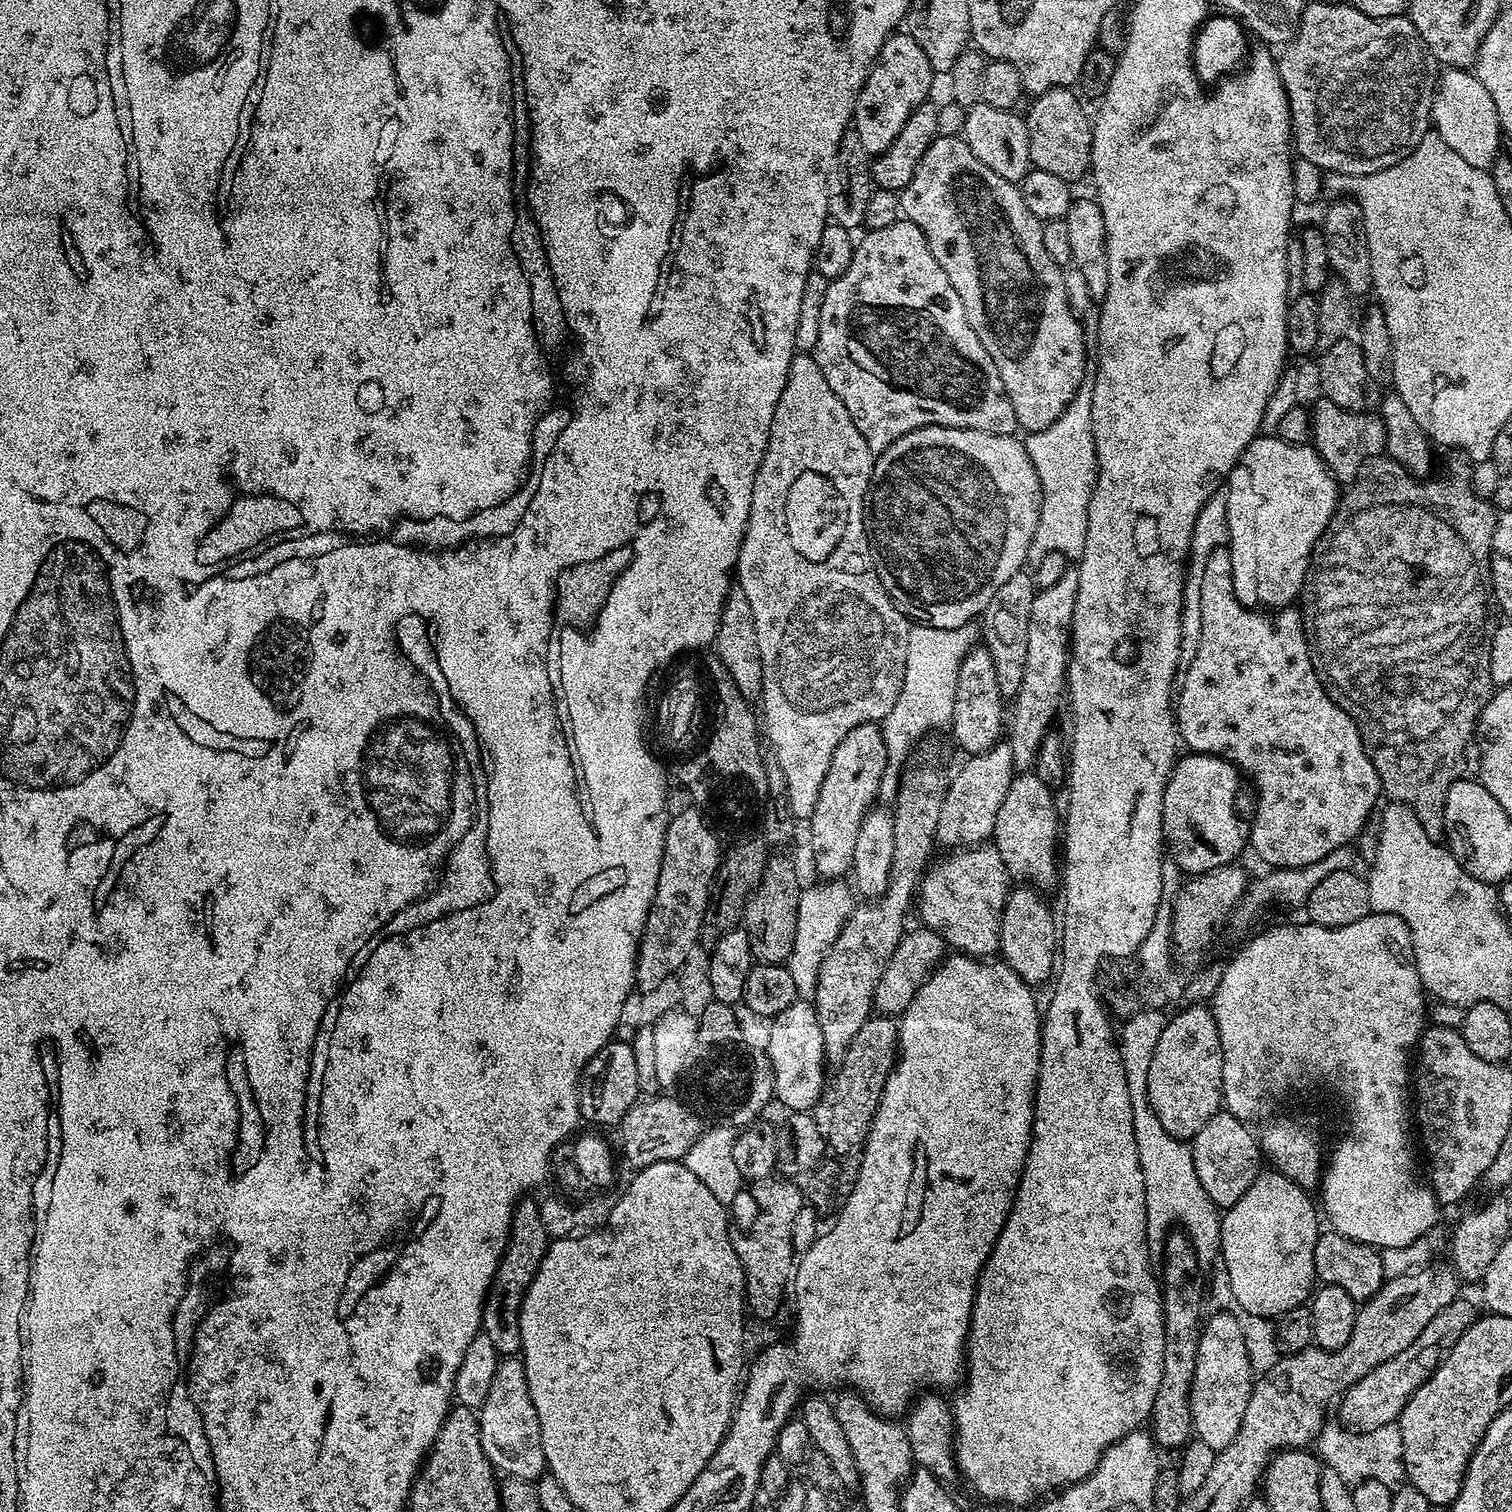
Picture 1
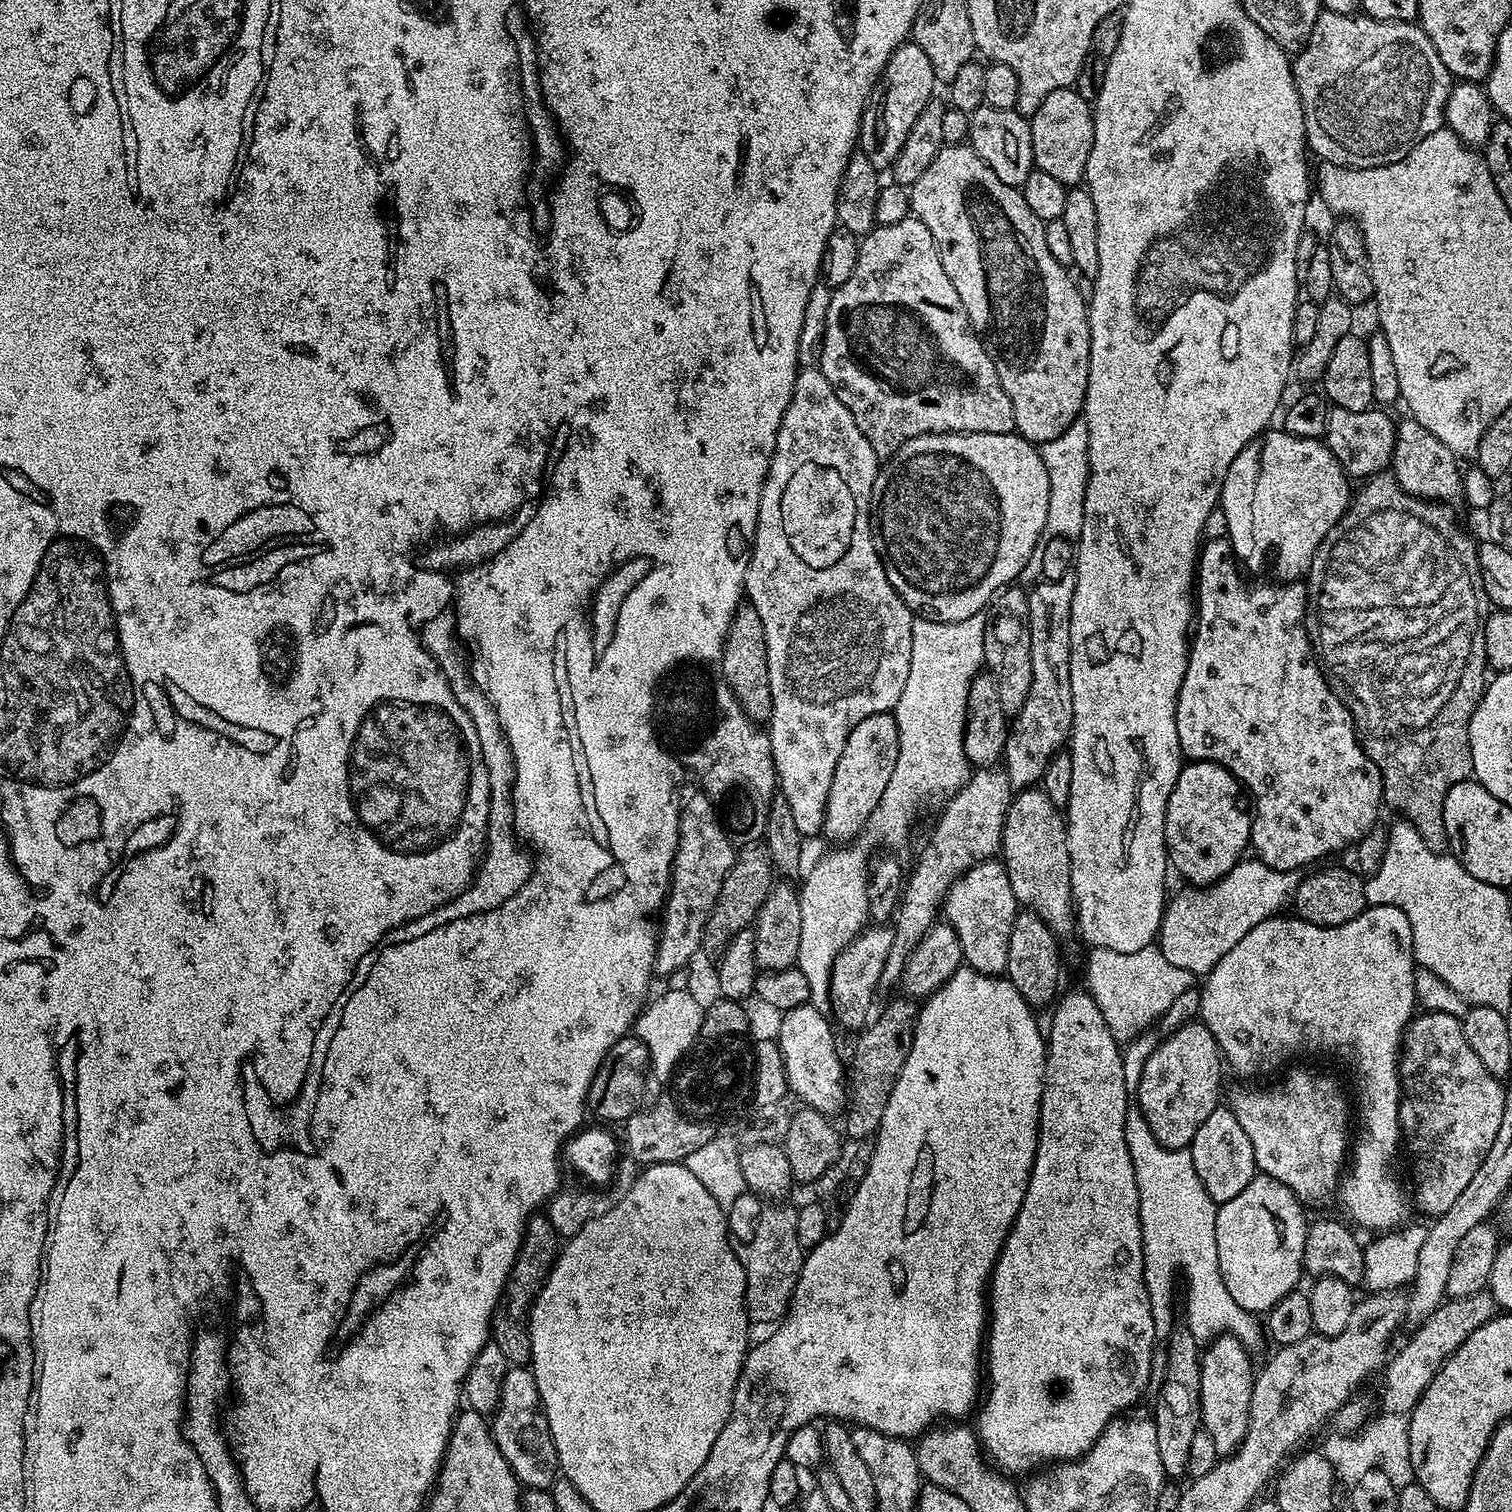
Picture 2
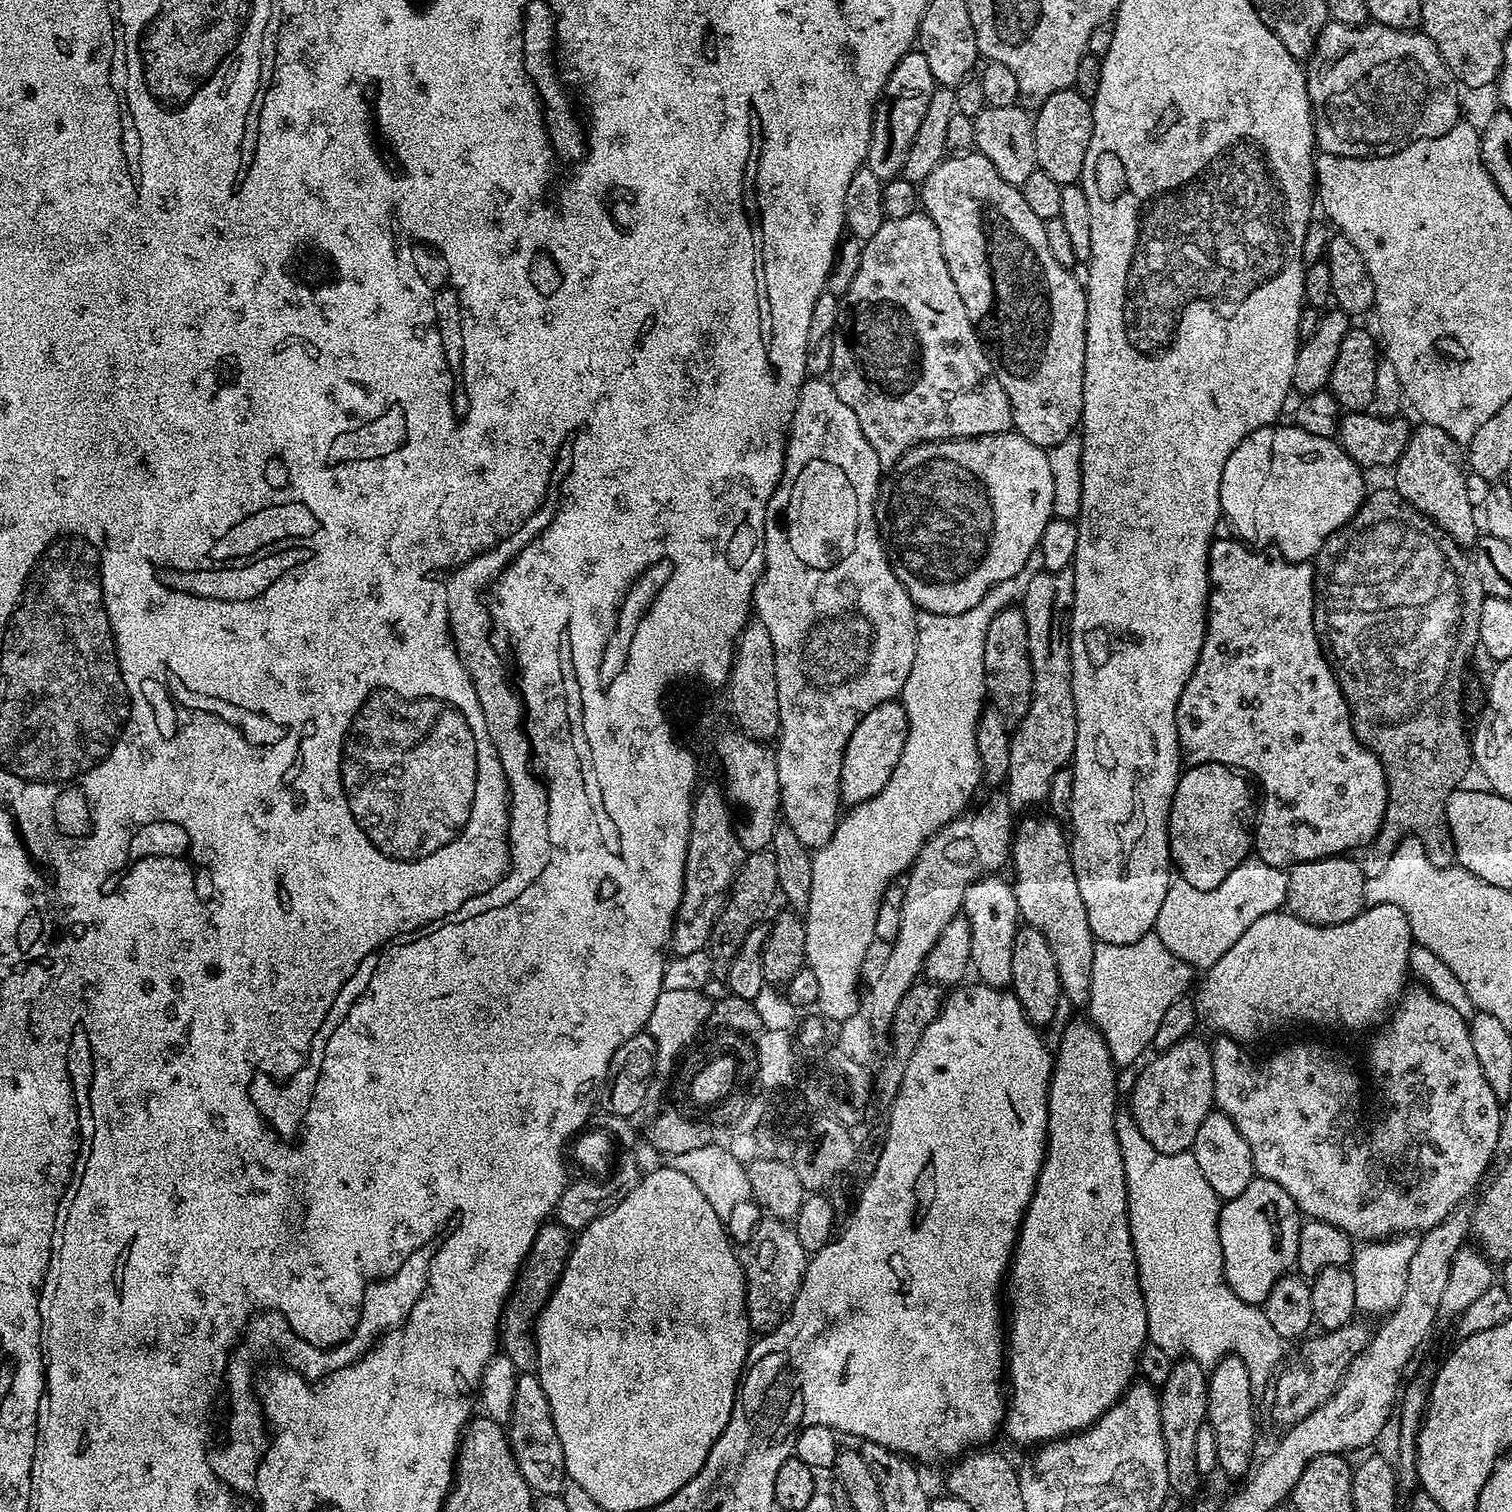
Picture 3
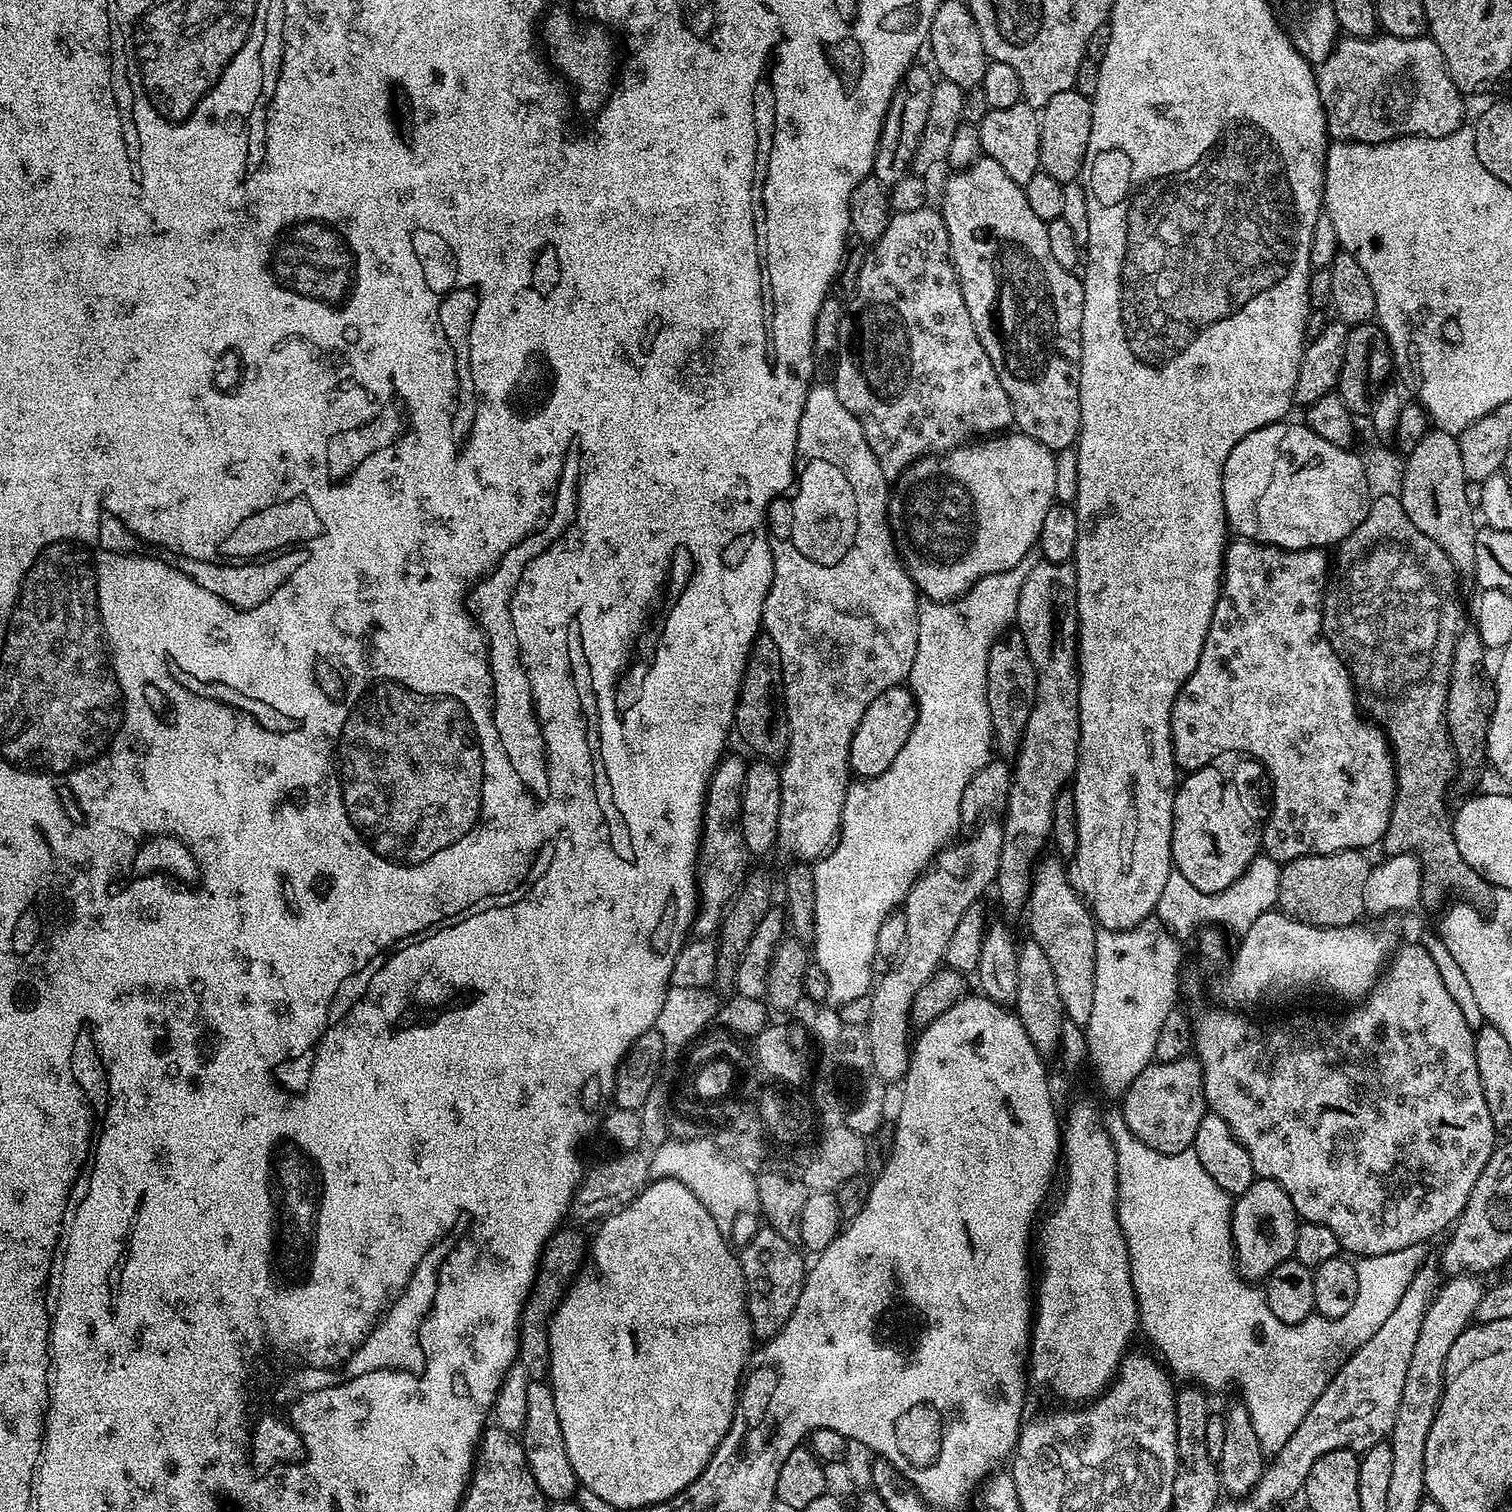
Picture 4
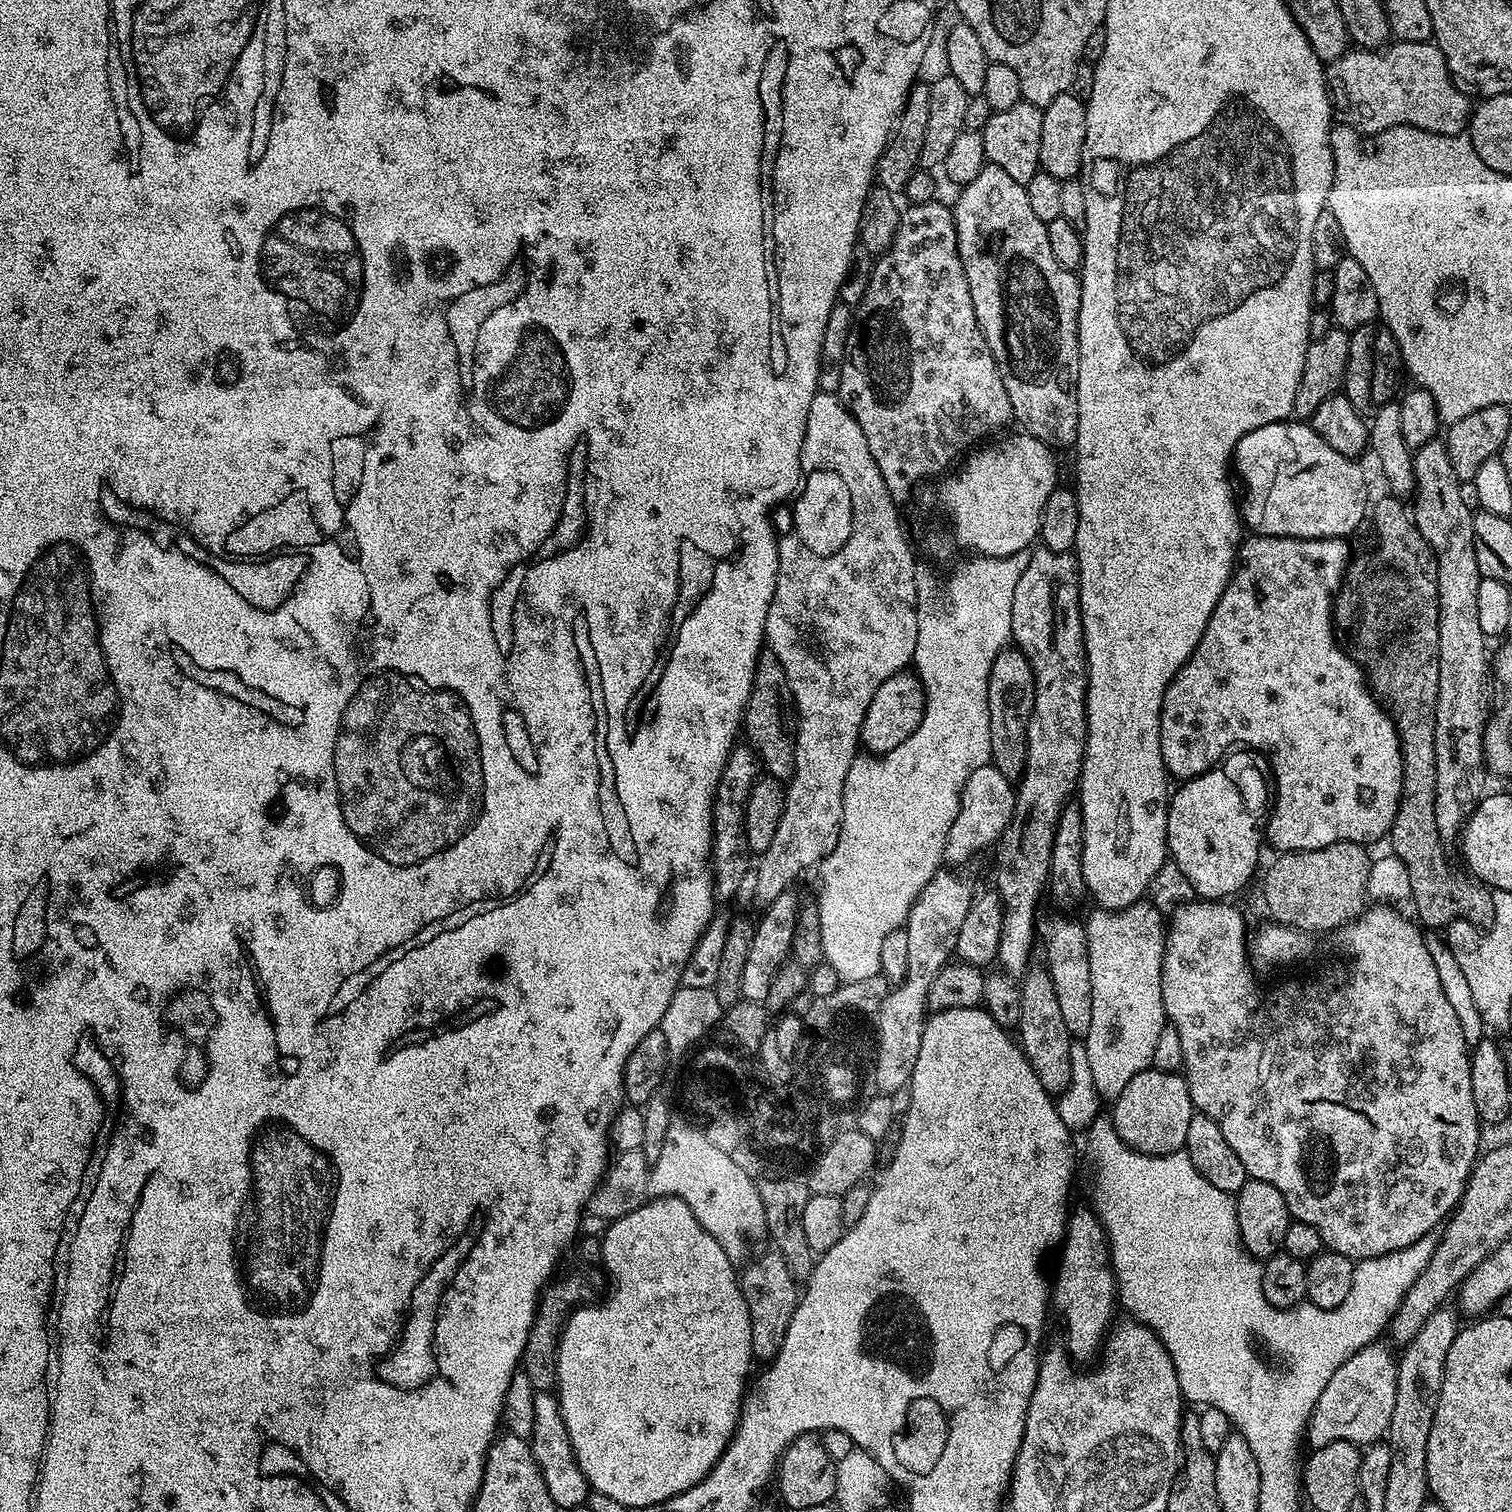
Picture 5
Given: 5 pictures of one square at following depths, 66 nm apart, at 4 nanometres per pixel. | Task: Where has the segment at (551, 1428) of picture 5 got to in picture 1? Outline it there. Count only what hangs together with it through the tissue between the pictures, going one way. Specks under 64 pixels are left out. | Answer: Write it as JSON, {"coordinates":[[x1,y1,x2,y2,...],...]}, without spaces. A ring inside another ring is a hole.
{"coordinates":[[519,1355,501,1359,494,1370,486,1402,478,1409,478,1419,482,1450,493,1468,514,1480,535,1482,545,1475,548,1463,542,1450,542,1426,538,1422,534,1402,530,1402,524,1361]]}

